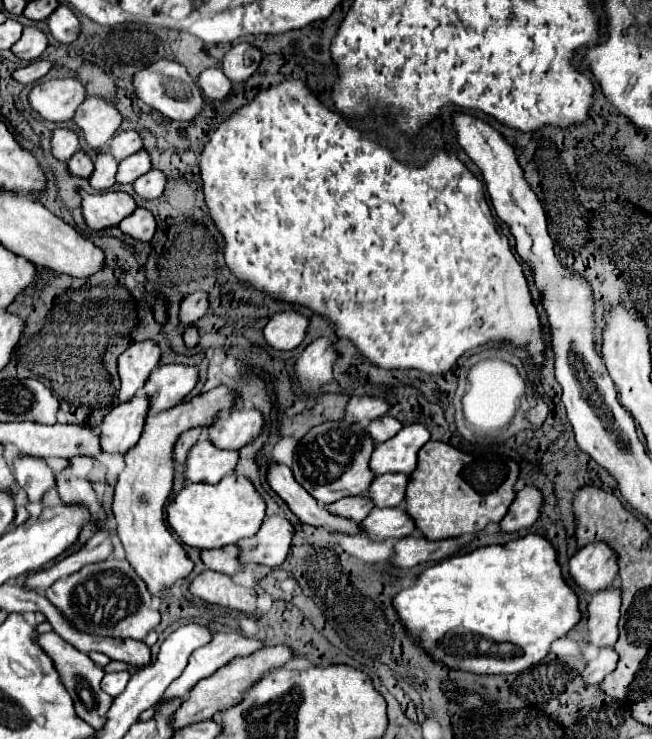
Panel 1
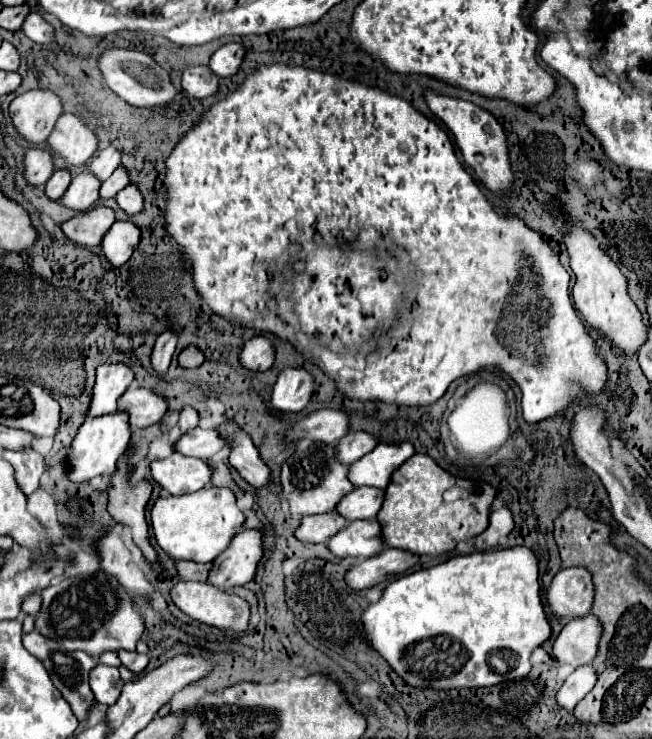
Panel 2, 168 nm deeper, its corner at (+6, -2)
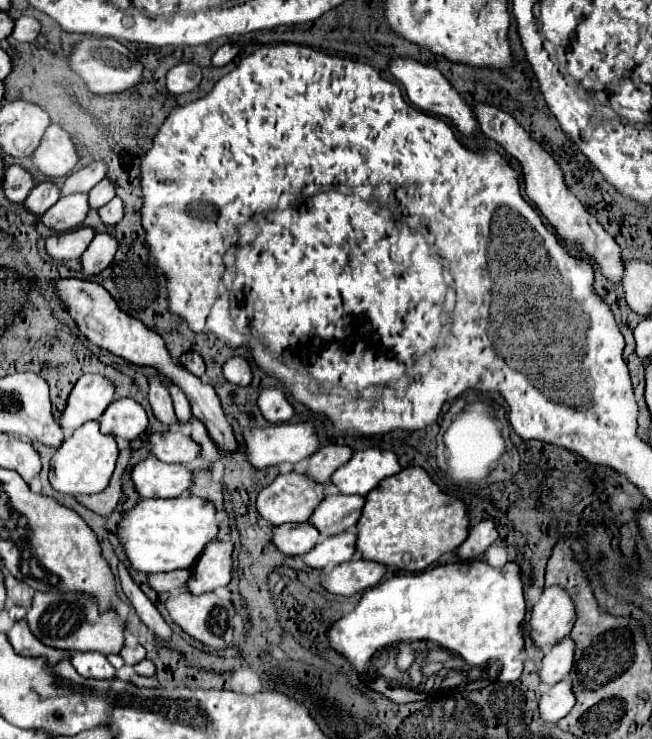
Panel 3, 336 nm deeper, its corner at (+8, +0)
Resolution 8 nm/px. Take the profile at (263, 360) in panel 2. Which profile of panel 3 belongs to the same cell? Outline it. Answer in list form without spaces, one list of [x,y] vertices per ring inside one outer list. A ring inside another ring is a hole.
[[[232,357],[224,363],[222,367],[222,373],[224,373],[224,379],[232,385],[240,385],[240,387],[246,387],[250,385],[252,381],[252,371],[250,371],[250,365],[244,357]]]

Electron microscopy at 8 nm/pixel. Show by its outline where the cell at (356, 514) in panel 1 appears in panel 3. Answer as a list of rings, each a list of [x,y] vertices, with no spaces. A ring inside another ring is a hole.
[[[284,523],[282,527],[276,527],[272,533],[274,547],[284,553],[286,557],[304,555],[310,551],[320,539],[320,533],[310,523]]]

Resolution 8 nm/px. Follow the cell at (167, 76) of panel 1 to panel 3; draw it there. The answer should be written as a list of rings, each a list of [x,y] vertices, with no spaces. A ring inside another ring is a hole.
[[[86,37],[78,41],[72,53],[68,55],[68,65],[84,79],[88,89],[96,95],[126,91],[138,85],[138,81],[142,79],[142,65],[138,63],[136,55],[130,49],[126,49],[120,41],[106,37]]]

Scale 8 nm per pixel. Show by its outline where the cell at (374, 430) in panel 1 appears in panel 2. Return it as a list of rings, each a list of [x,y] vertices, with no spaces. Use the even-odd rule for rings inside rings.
[[[350,431],[338,443],[338,459],[342,463],[354,463],[378,445],[378,439],[366,431]]]

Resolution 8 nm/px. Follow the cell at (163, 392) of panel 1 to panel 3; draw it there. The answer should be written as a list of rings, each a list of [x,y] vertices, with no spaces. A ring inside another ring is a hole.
[[[116,399],[100,417],[102,433],[122,437],[126,441],[136,439],[146,427],[148,415],[144,415],[144,407],[134,399]]]

